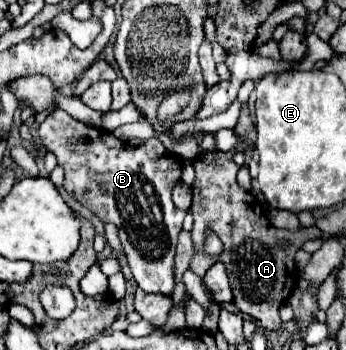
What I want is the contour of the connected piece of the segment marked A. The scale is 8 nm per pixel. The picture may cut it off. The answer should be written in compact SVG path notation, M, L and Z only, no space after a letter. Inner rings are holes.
M207 152L197 158L195 166L195 182L191 186L193 190L193 204L191 214L195 218L193 224L193 242L195 242L195 258L191 260L191 270L203 278L203 268L211 264L207 258L203 258L203 230L211 228L221 238L225 250L219 256L219 260L227 268L229 284L233 290L233 304L243 312L255 318L259 324L281 324L279 308L287 300L285 290L293 288L293 282L297 278L295 268L295 254L307 240L315 240L321 236L321 230L317 226L301 226L299 230L279 230L275 228L267 216L261 210L261 204L251 196L251 192L243 190L237 184L237 172L239 166L233 162L235 152ZM281 240L289 240L291 246L287 250L281 250L277 244Z

